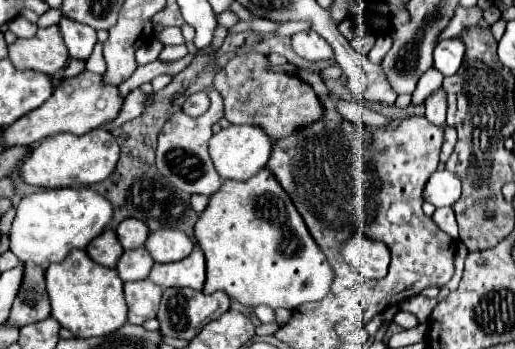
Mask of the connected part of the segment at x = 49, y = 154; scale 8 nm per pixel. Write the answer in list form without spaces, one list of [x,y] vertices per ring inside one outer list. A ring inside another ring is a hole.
[[[95,128],[83,136],[71,132],[59,132],[47,136],[39,146],[35,146],[29,156],[19,164],[19,178],[25,184],[39,188],[79,188],[95,182],[103,182],[115,168],[119,160],[119,144],[111,132]]]

